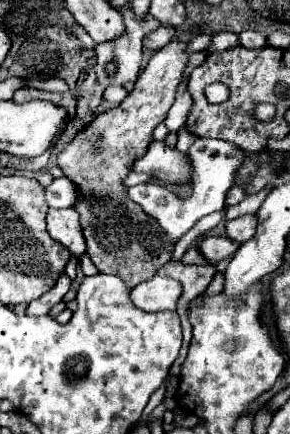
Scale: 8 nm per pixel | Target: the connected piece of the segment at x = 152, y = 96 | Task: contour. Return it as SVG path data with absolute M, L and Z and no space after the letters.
M196 32L180 34L174 42L158 50L138 76L134 90L126 96L126 100L136 102L122 102L120 106L98 114L66 144L56 160L64 176L78 188L78 200L72 208L80 214L86 254L100 272L120 276L128 286L138 286L138 282L154 278L156 270L170 260L174 250L156 220L136 202L126 198L124 178L130 172L130 162L146 154L154 128L166 118L166 112L174 104L176 86L182 82L182 70L188 60L184 48L194 36Z

